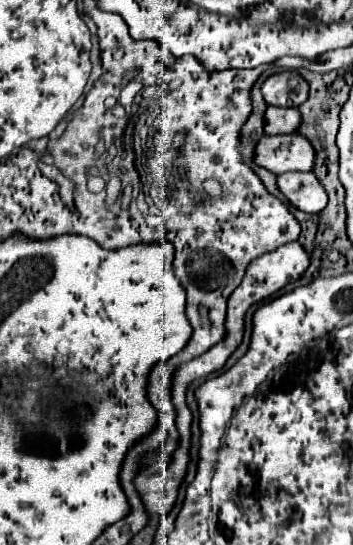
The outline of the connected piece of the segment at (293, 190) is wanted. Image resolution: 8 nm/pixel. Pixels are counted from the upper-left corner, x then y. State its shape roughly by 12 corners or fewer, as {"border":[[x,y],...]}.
{"border":[[281,173],[277,187],[299,211],[319,213],[327,193],[313,173]]}

